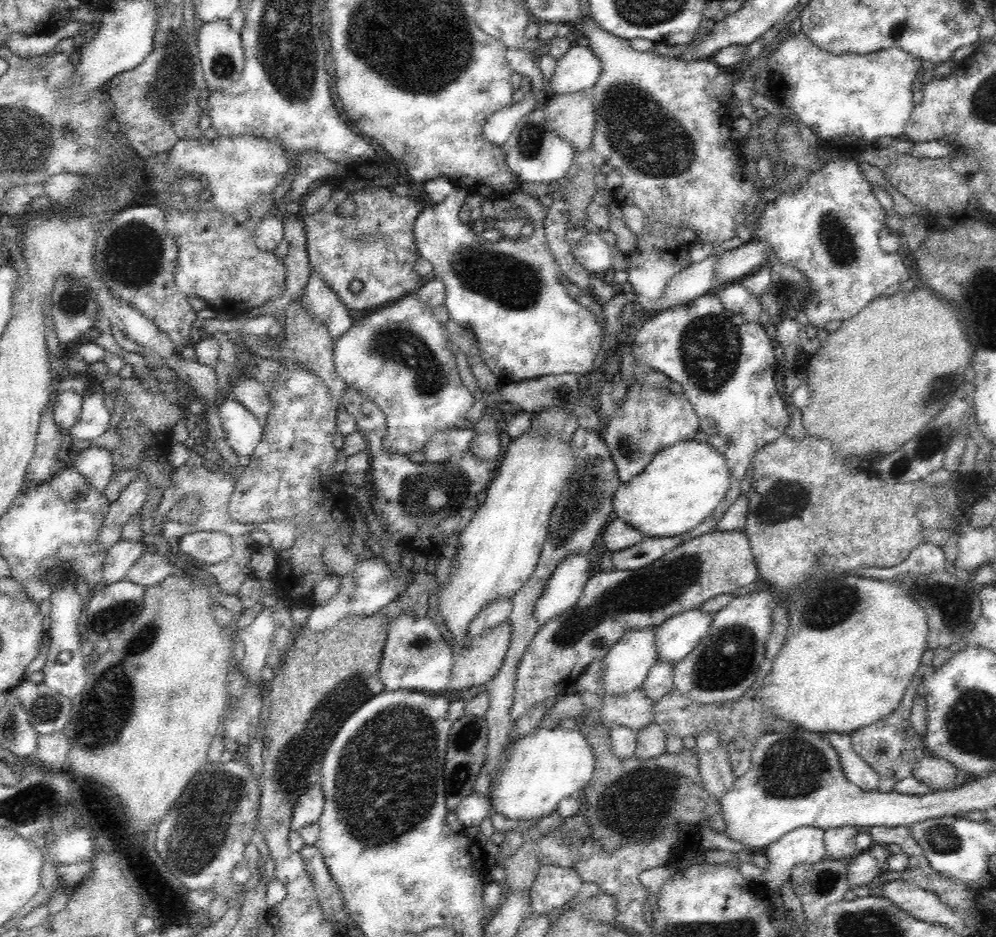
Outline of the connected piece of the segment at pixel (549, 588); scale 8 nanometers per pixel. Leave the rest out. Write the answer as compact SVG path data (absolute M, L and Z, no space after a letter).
M588 553L567 556L546 583L544 593L533 608L534 619L547 623L572 608L582 597L589 579Z

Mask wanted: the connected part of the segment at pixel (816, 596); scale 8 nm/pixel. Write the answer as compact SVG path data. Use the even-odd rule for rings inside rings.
M842 574L836 576L834 582L832 580L818 580L810 586L799 585L796 594L790 598L788 604L788 614L790 614L790 626L788 626L788 634L784 638L784 644L780 648L780 652L773 659L770 672L765 679L758 684L760 691L760 699L764 703L764 709L768 714L776 714L782 720L794 722L798 726L802 726L808 732L848 732L863 726L875 723L876 720L886 718L900 704L908 684L910 684L914 673L921 664L922 652L927 646L926 638L928 634L928 619L926 619L926 611L924 608L914 601L898 583L886 582L880 580L868 580L868 578L860 578L856 574Z

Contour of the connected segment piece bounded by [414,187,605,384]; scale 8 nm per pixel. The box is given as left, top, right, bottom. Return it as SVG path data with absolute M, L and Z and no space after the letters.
M453 187L444 200L424 206L414 225L420 257L433 266L435 278L444 283L450 319L474 333L481 360L500 384L567 373L588 376L601 348L605 327L592 310L582 307L568 295L562 283L563 272L548 248L542 218L528 238L520 236L508 240L502 236L490 242L472 231L470 223L460 220L460 209L470 198L466 188Z

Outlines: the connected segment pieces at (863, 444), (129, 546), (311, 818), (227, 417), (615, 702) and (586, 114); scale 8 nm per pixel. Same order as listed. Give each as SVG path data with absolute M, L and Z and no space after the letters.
M896 288L887 294L876 297L872 302L869 302L864 310L860 310L854 318L846 320L836 332L828 334L828 338L822 340L822 344L820 344L820 348L816 350L816 353L810 356L804 376L808 374L806 384L808 384L809 390L812 390L812 394L808 398L808 404L801 408L802 424L806 429L806 434L825 440L832 446L833 452L844 458L850 456L850 458L854 459L867 458L877 460L891 454L894 450L902 448L908 440L912 440L924 428L924 424L928 424L934 416L940 414L940 410L944 410L944 407L950 402L960 384L966 381L964 372L971 365L973 352L965 337L963 325L960 322L960 318L958 318L958 314L952 310L952 306L942 304L938 300L938 296L929 289L922 290L920 288L920 290L904 292Z
M120 539L107 550L102 566L102 577L106 585L114 584L126 576L126 572L148 549L147 543L141 541L125 541Z
M321 782L310 784L296 802L290 829L299 832L302 828L317 823L321 818L324 804L325 799Z
M230 397L220 402L218 412L232 451L250 457L262 438L262 421L239 400Z
M642 688L627 692L626 695L601 693L600 697L603 706L597 718L610 730L626 727L638 732L654 723L654 703L646 697Z
M592 89L567 95L553 94L543 109L548 127L570 143L575 153L592 146L595 124Z

